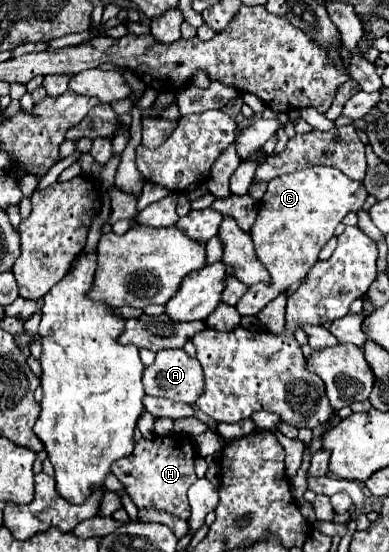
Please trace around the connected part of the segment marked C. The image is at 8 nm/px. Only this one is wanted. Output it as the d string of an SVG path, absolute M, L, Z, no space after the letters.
M312 166L272 180L260 202L258 216L252 226L256 258L268 270L270 286L250 286L246 294L238 300L236 310L242 316L254 316L278 294L302 282L308 270L316 264L324 244L334 236L334 230L342 222L342 218L348 212L358 212L366 198L368 192L362 182L348 178L332 166Z

